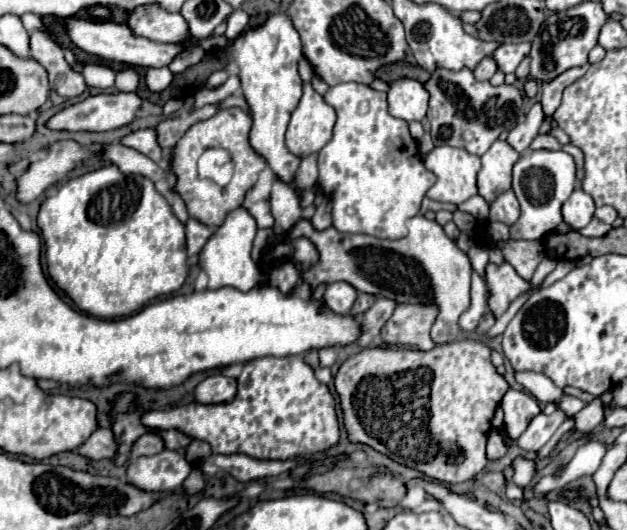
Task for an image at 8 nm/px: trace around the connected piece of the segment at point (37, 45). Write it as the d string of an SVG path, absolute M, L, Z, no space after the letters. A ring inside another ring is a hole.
M42 31L32 33L30 49L32 49L32 59L36 59L46 69L50 87L58 95L70 99L84 93L86 89L84 77L70 67L70 63L64 59L62 49L46 33Z

